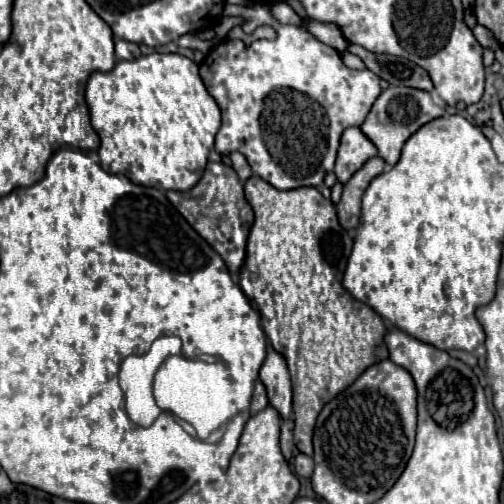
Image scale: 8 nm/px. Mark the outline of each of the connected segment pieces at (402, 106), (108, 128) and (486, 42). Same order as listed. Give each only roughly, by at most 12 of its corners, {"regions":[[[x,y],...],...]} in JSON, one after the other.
{"regions":[[[389,86],[363,134],[395,166],[401,148],[445,108],[431,92]],[[181,54],[117,60],[85,100],[101,168],[189,190],[221,110]],[[477,24],[472,32],[481,46],[491,50],[499,48],[499,42],[493,34]]]}

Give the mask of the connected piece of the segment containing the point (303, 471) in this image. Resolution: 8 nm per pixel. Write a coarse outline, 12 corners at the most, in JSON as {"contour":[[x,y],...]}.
{"contour":[[295,456],[295,472],[309,478],[313,474],[313,458]]}

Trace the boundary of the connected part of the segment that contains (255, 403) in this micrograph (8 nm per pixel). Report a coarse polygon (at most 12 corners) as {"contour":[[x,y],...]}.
{"contour":[[257,380],[251,400],[251,414],[267,406],[265,386]]}

